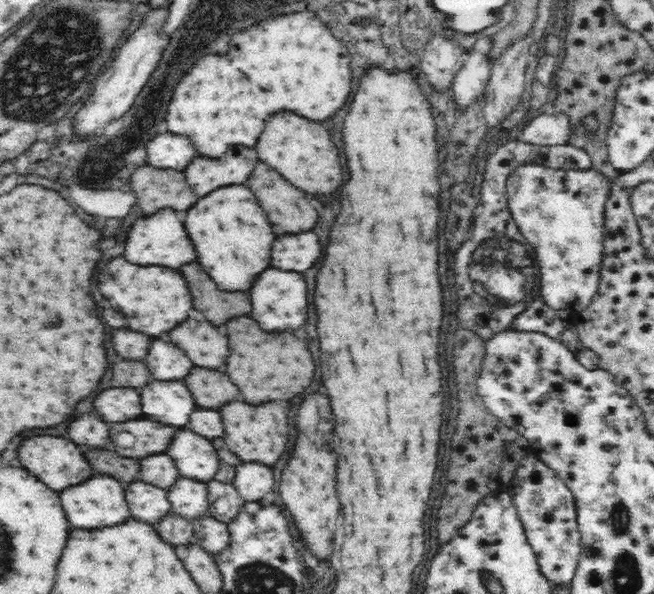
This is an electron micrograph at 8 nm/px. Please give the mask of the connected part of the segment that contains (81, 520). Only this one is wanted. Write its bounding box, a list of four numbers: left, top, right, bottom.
[60,476,130,530]

